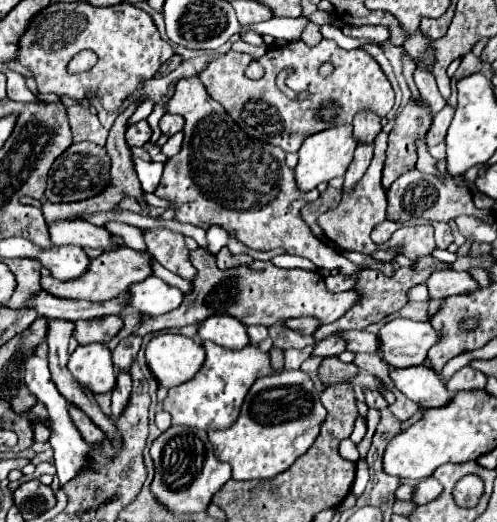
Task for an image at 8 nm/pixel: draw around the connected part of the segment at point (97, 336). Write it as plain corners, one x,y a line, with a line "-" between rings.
102,316
94,320
78,320
74,338
80,344
92,344
92,342
110,342
120,330
124,322
120,316

